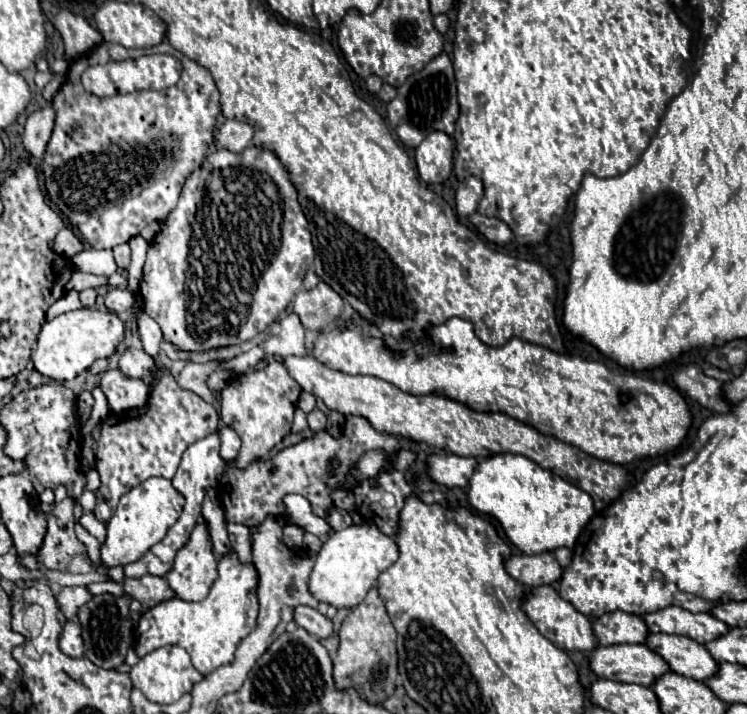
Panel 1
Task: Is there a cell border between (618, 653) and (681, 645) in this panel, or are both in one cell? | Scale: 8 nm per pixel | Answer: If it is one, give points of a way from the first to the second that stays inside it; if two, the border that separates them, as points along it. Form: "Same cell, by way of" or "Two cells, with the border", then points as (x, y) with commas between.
Two cells, with the border (645, 643), (649, 650), (658, 654), (667, 663), (669, 671)

